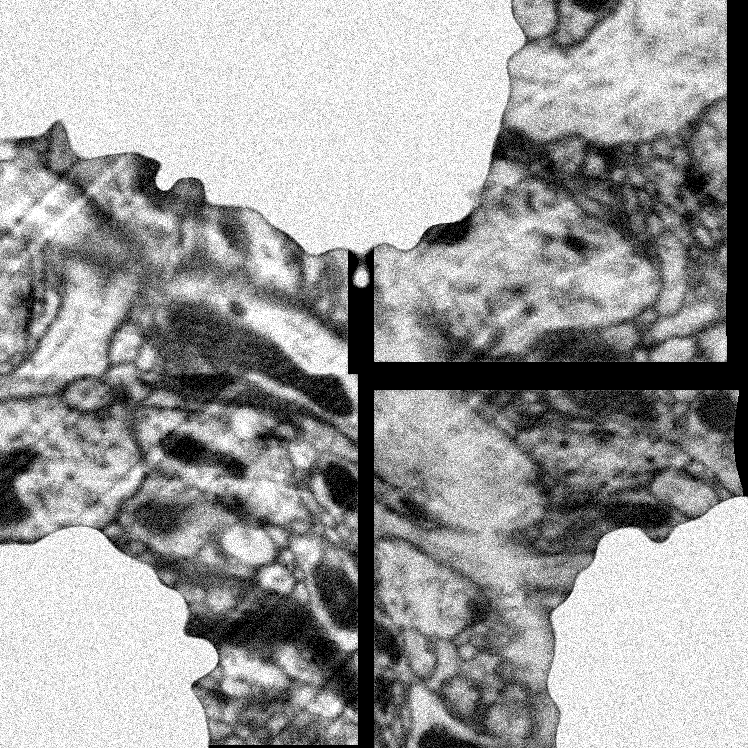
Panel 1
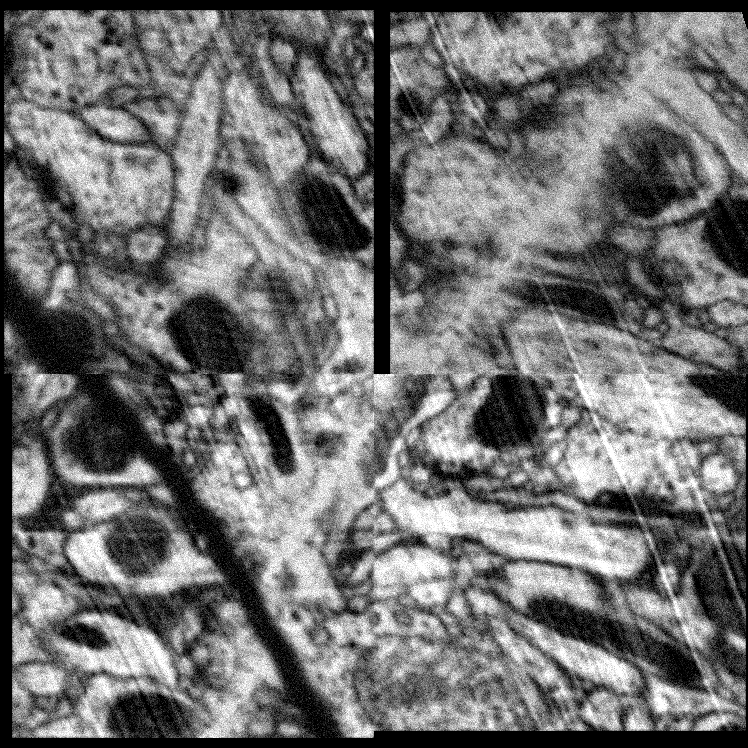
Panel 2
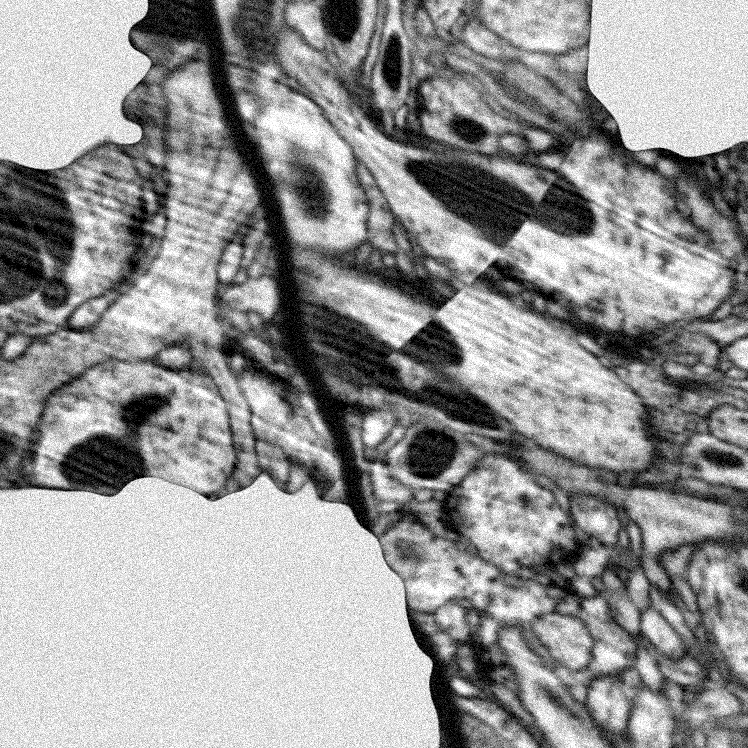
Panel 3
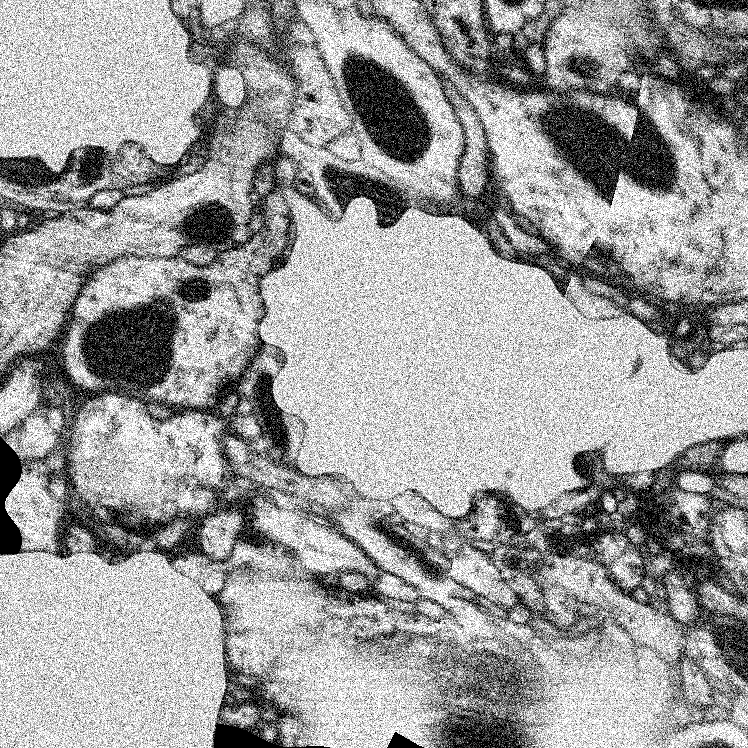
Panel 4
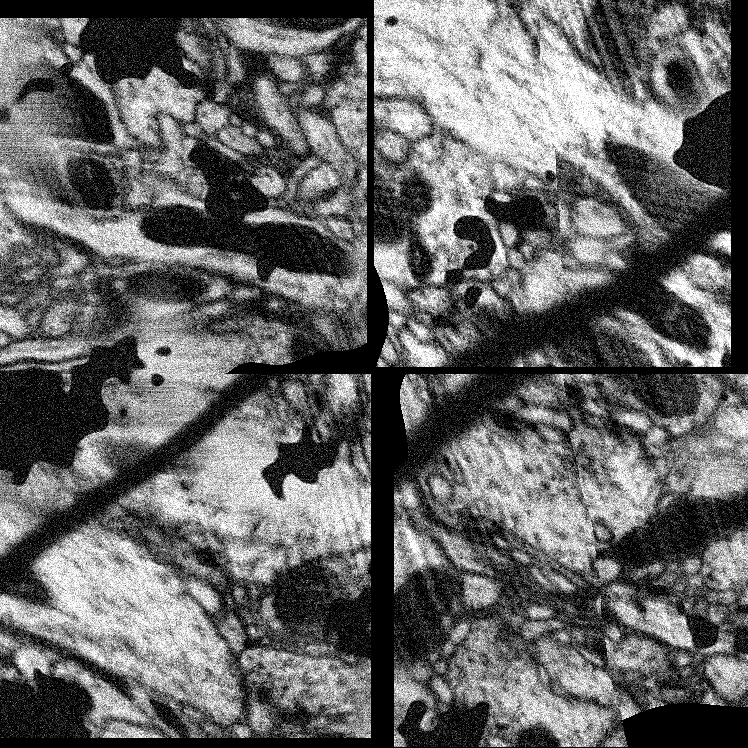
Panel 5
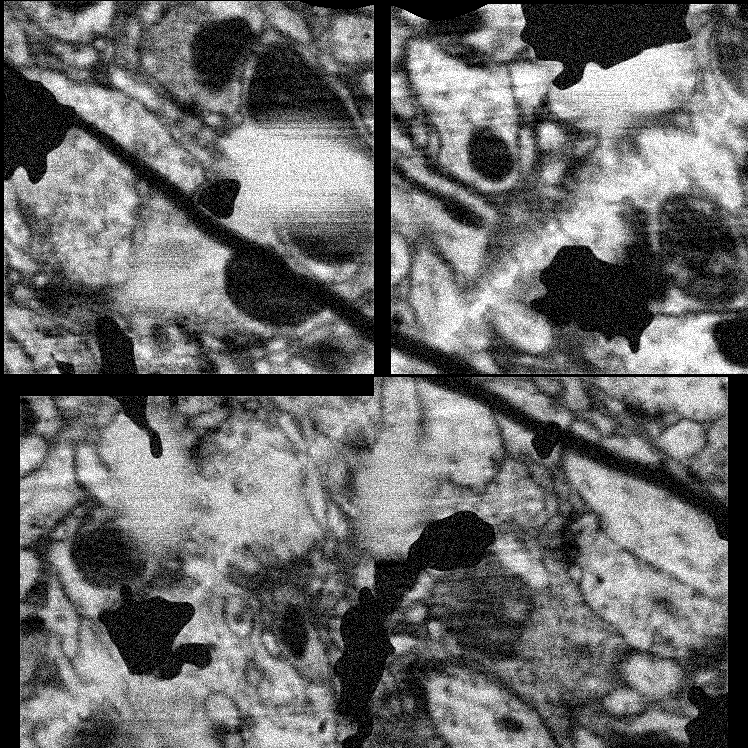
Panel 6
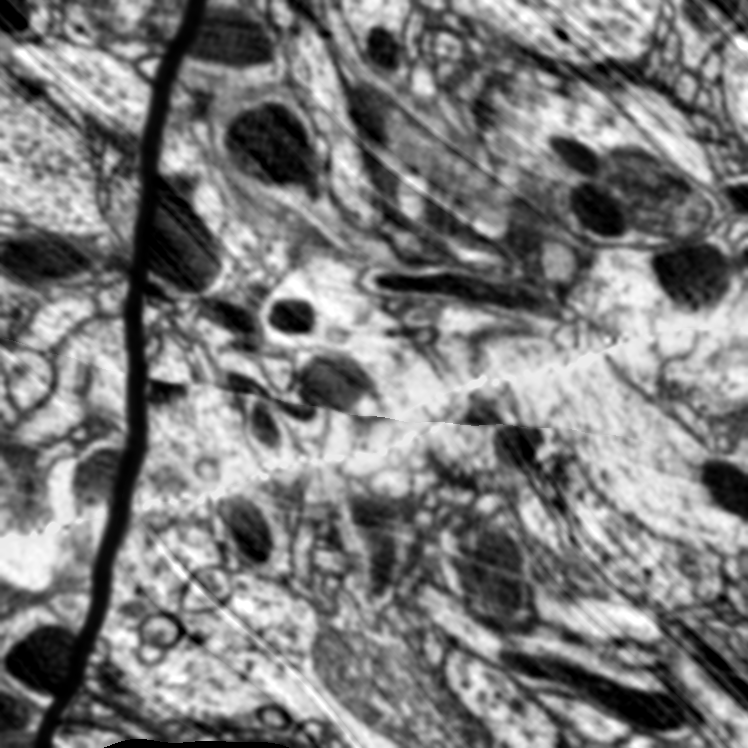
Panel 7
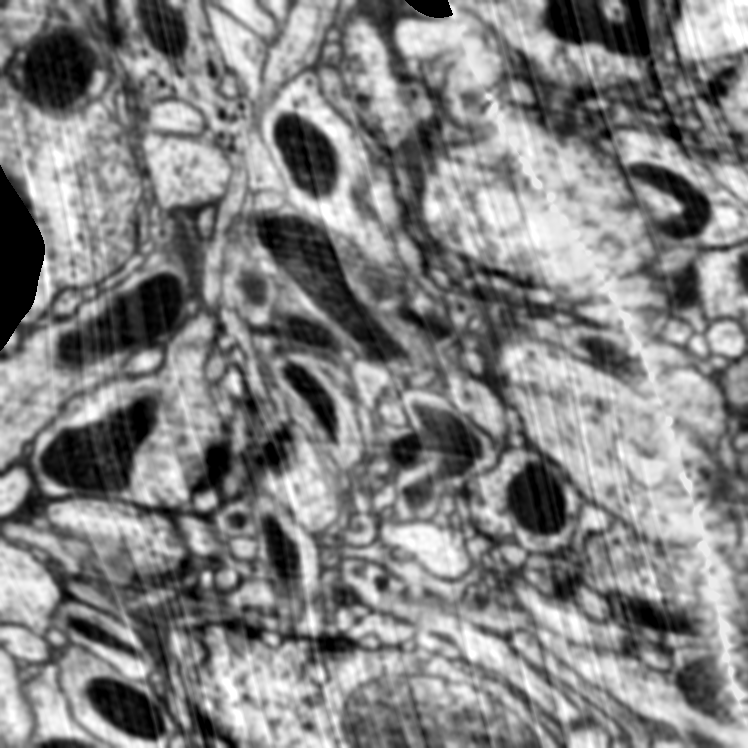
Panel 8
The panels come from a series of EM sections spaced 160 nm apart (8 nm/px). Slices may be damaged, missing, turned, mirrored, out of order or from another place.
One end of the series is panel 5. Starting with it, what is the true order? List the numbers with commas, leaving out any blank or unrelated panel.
5, 1, 3, 4, 8, 2, 7, 6

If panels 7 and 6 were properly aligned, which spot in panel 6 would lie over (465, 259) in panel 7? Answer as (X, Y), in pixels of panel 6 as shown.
(530, 346)

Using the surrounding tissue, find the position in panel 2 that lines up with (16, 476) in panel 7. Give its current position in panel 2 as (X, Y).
(39, 565)

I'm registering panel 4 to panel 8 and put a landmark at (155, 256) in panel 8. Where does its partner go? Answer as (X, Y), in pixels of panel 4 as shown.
(198, 181)

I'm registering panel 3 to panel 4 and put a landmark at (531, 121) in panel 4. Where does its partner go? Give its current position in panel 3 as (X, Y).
(428, 181)

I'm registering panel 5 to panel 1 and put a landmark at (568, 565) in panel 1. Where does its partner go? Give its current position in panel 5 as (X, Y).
(284, 63)

